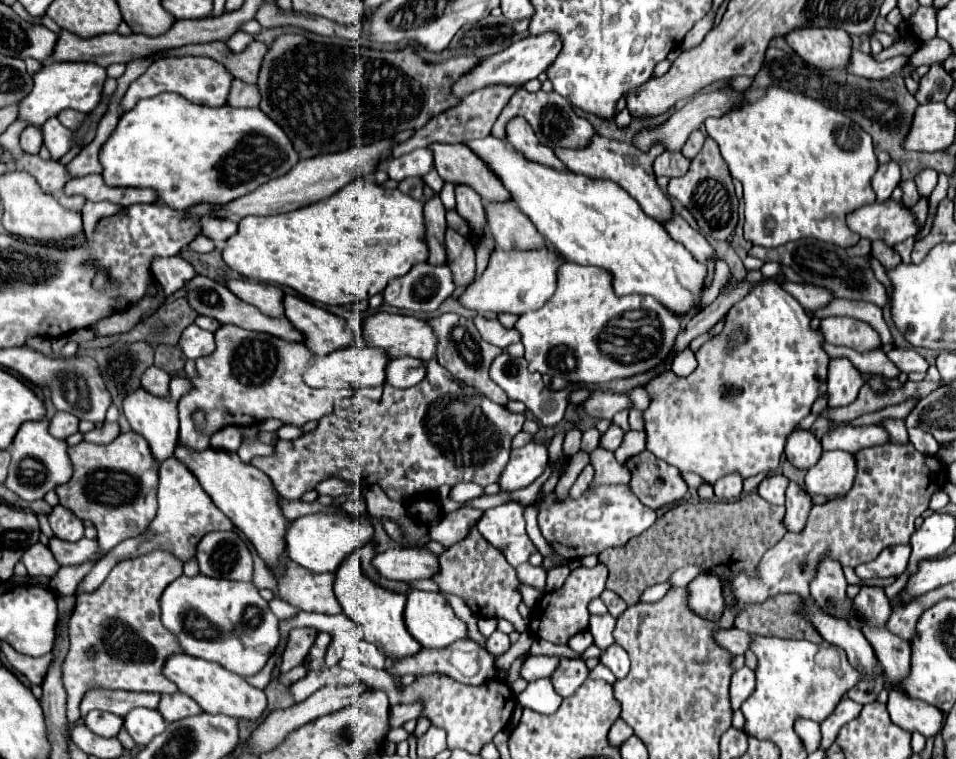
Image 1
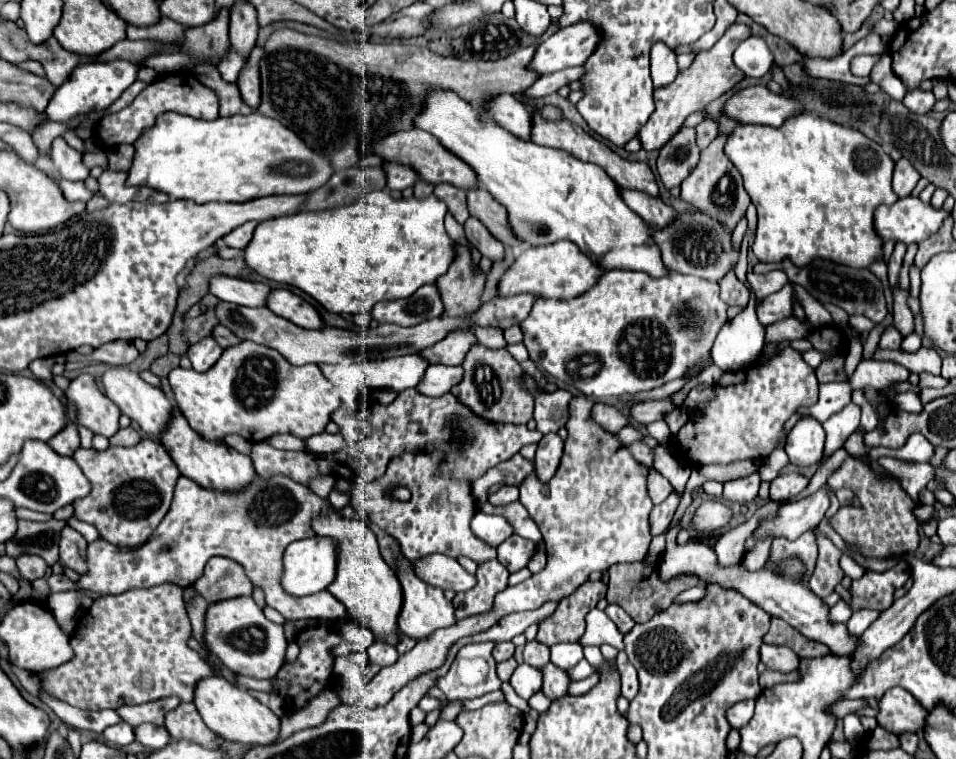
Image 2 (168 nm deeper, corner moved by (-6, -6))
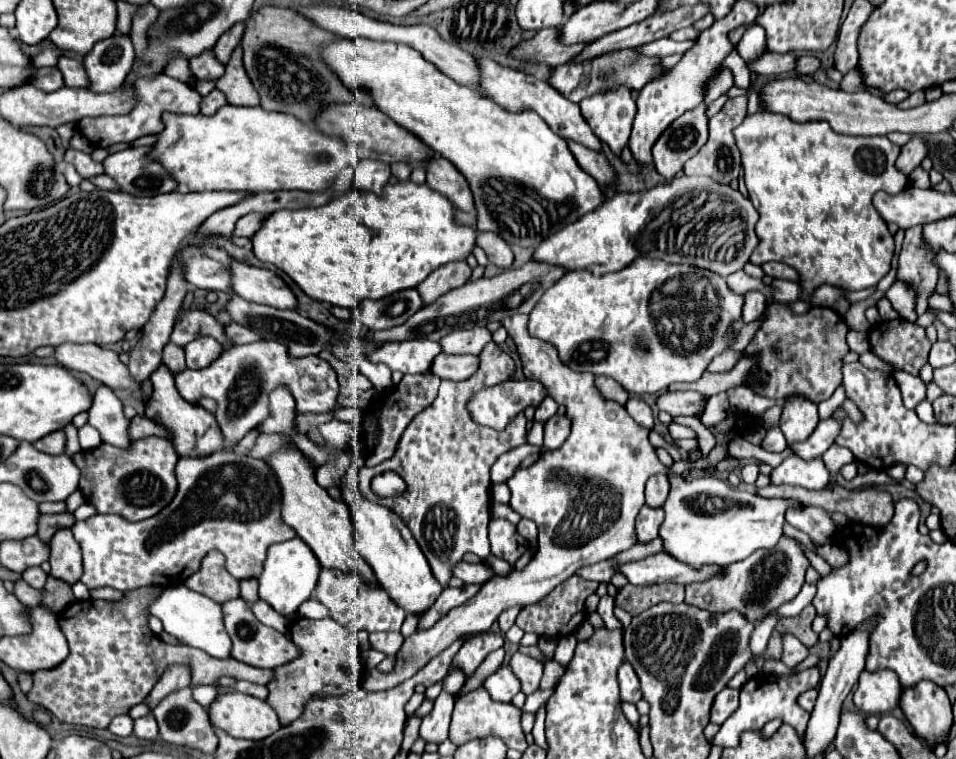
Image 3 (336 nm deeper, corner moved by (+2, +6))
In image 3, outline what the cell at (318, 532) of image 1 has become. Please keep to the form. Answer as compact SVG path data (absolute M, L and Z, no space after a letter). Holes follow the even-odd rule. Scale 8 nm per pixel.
M288 539L282 543L276 543L268 549L268 557L264 563L264 571L260 575L260 599L264 599L266 603L270 603L280 615L288 617L292 613L296 613L296 609L300 607L300 603L304 603L306 599L312 597L312 591L318 583L318 575L320 575L320 563L314 555L314 551L300 539Z

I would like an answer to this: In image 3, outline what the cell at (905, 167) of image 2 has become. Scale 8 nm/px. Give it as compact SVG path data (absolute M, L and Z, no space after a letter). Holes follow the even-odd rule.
M918 137L910 139L906 145L902 145L900 155L898 155L898 159L896 159L896 167L898 167L904 175L910 175L910 173L922 163L922 159L926 157L924 151L926 151L924 141L920 141Z

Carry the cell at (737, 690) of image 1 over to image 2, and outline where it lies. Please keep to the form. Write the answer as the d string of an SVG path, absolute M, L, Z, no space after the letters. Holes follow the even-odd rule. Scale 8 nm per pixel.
M746 699L746 701L732 705L726 713L726 719L732 729L740 729L752 719L752 715L754 715L754 699Z

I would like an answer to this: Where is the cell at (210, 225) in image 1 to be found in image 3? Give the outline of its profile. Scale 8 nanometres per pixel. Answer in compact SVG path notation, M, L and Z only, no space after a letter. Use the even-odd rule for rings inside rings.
M260 213L242 215L242 217L236 221L234 235L238 235L238 237L252 237L252 233L256 233L256 229L260 227L260 221L262 221L262 219L264 219L264 215L260 215Z

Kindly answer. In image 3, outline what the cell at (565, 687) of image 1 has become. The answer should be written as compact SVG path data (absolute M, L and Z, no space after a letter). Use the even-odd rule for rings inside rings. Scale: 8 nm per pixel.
M514 653L512 659L510 659L510 667L512 671L516 671L518 679L522 681L522 691L526 695L538 691L540 687L540 679L542 679L542 671L544 671L544 663L530 657L530 655L524 655L524 653Z

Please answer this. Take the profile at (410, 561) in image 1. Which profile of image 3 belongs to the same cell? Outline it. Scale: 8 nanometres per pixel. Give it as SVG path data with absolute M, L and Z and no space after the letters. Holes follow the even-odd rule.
M460 561L452 567L452 575L462 579L464 583L484 583L494 577L494 571L488 571L484 565L472 565L466 561Z

